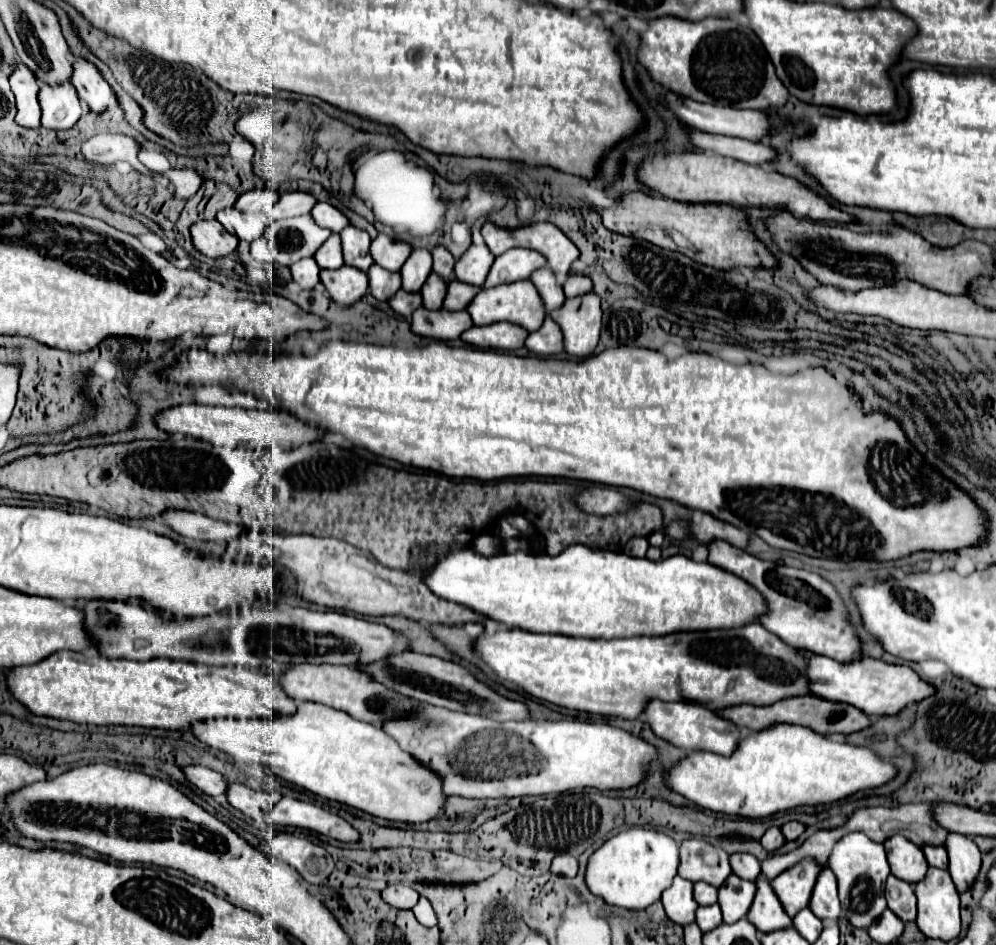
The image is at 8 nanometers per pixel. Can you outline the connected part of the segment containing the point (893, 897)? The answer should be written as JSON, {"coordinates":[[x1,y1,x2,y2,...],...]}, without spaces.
{"coordinates":[[895,876,887,878,887,886,885,886,885,898,887,898,887,906,889,910,901,918,905,924,913,922,917,916,917,898,913,892,913,884,903,882]]}

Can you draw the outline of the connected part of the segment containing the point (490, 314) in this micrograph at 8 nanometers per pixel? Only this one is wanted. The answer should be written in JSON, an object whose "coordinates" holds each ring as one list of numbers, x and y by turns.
{"coordinates":[[519,280,513,284,503,284,497,288,483,288,473,302,467,306,467,312,471,314,475,326,485,326,485,324,495,324,495,322,513,322,523,326,529,332,539,330,539,326,543,324,543,320,547,318,547,310,543,306,543,300,539,298,539,292,535,290,535,286,529,280]]}

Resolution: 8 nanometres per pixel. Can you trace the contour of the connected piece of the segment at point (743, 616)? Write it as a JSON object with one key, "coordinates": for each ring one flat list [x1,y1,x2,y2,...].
{"coordinates":[[575,544,559,556,527,554,517,550,511,554,485,558,475,554,469,546,461,546,445,554,427,570,429,574,425,584,433,594,463,604,495,622,517,626,527,632,557,632,583,638,627,638,635,634,673,634,679,630,727,630,747,626,759,618,763,610,767,610,763,596,739,576,707,562,699,564,681,554,651,562,647,558,631,558,627,554,607,550,589,550,587,546]]}

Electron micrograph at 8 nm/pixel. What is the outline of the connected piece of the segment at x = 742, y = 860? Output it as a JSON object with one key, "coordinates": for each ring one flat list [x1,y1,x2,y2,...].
{"coordinates":[[731,854,729,862,733,874,743,880,757,880,757,876,761,874,761,864,751,854]]}

